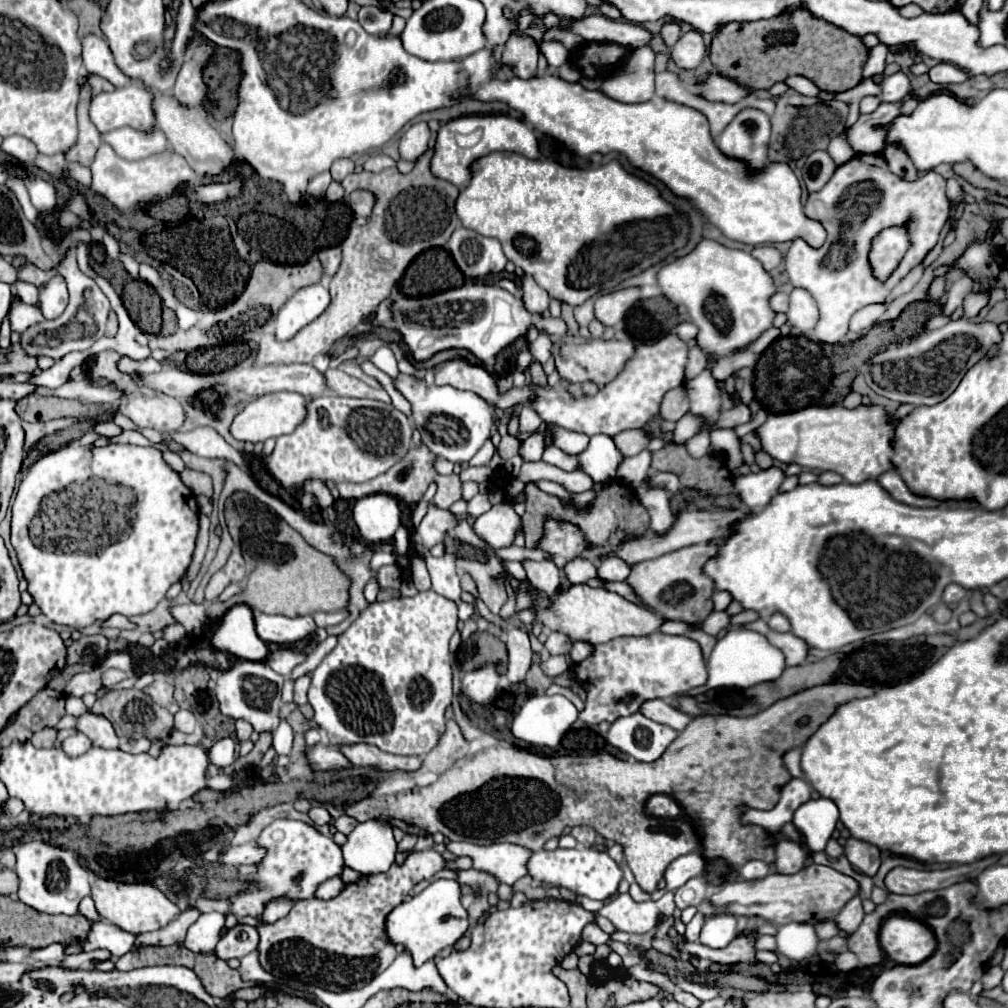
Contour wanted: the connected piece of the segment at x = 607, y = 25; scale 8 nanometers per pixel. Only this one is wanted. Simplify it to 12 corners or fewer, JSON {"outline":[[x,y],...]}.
{"outline":[[593,13],[571,25],[585,41],[639,49],[653,35],[641,25]]}

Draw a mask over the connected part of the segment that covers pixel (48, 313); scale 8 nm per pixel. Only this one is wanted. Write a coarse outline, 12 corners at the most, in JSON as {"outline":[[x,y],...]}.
{"outline":[[55,273],[39,289],[45,319],[57,319],[67,307],[65,279]]}

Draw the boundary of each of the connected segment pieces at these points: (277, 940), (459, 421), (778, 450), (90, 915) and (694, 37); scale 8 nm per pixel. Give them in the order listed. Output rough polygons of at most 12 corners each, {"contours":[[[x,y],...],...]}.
{"contours":[[[433,849],[257,927],[263,969],[327,991],[397,957],[387,915],[443,869]],[[399,373],[433,455],[467,463],[491,437],[477,393]],[[805,407],[753,433],[849,483],[893,469],[883,407]],[[83,897],[79,903],[79,913],[87,919],[99,921],[101,919],[95,911],[93,899]],[[699,31],[683,33],[671,47],[681,69],[695,69],[707,49]]]}

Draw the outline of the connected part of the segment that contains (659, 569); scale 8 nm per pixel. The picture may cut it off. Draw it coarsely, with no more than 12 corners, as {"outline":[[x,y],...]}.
{"outline":[[715,543],[635,563],[627,583],[661,617],[713,611]]}

